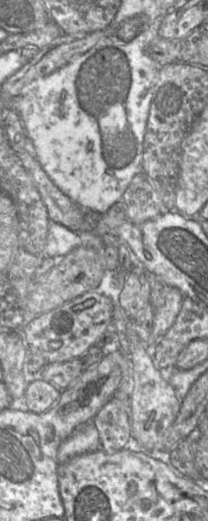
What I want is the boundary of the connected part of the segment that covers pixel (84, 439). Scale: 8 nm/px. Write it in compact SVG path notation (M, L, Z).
M90 421L80 426L74 433L64 440L58 449L59 465L71 458L100 449L100 438L97 427Z

